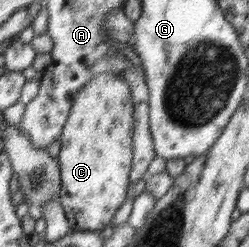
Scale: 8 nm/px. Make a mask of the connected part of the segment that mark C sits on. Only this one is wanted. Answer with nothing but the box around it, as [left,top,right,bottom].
[57,72,135,231]

